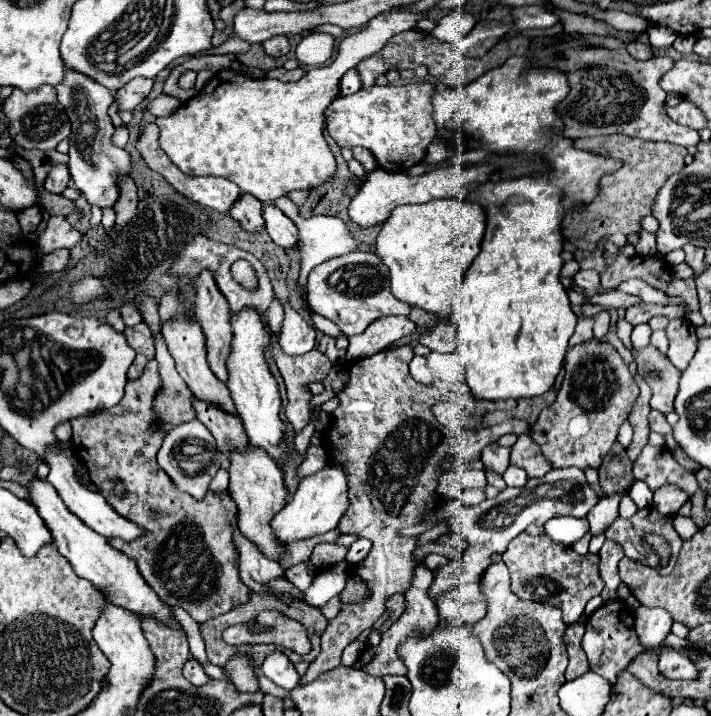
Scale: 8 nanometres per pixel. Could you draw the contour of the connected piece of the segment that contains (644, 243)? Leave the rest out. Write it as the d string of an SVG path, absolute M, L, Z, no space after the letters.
M641 230L639 232L639 242L637 242L637 246L635 246L635 250L637 250L637 254L655 254L657 250L655 250L655 234L651 234L651 232L647 232L647 230Z

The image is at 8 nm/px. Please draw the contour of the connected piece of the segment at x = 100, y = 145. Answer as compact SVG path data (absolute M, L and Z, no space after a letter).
M65 70L65 80L55 86L59 102L63 104L69 120L71 120L71 148L69 148L69 172L75 182L75 186L87 196L87 202L91 206L111 206L119 198L119 188L115 180L119 174L129 174L131 170L131 160L129 154L123 148L117 148L111 144L111 134L113 134L113 124L107 114L107 108L113 102L113 94L97 84L95 80L75 72L75 70Z

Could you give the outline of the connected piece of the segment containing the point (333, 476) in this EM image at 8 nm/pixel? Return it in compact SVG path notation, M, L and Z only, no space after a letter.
M329 462L323 470L303 478L295 496L291 496L287 506L283 508L283 512L279 512L273 518L273 522L271 522L273 530L279 536L279 540L283 540L283 544L297 542L297 540L303 540L303 538L309 538L315 534L323 534L339 524L341 516L349 508L349 496L347 496L347 474L343 470L339 470L337 466L339 464L331 466L331 462Z

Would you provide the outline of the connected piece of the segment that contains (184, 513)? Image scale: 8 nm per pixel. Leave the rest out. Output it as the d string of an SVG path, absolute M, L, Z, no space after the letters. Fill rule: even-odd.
M151 360L141 378L127 382L125 396L115 408L71 420L71 440L75 452L91 470L91 482L97 484L115 512L147 530L147 536L133 542L111 538L111 546L137 562L141 576L165 604L185 608L201 624L245 604L251 594L239 580L239 568L235 568L231 532L237 528L237 504L229 494L219 496L211 490L203 500L195 500L187 492L179 492L171 484L171 478L157 466L155 456L165 430L153 402L161 390L159 364ZM115 482L125 486L123 496L113 492Z

